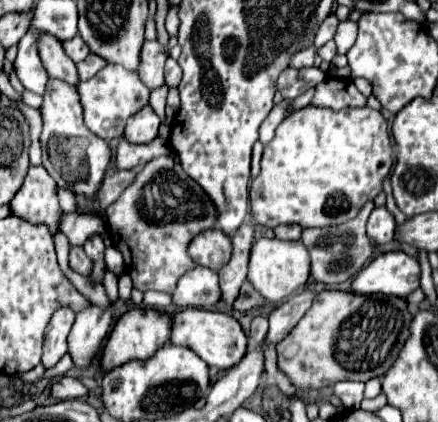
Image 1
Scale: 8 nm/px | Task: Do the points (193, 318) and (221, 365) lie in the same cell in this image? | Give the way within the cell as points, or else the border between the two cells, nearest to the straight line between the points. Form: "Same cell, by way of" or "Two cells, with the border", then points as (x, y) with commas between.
Same cell, by way of (207, 356)

